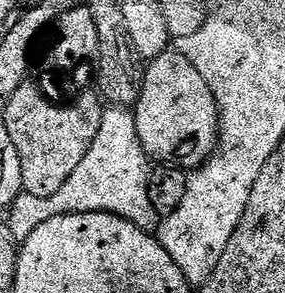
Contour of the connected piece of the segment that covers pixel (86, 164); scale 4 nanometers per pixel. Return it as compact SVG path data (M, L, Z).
M119 105L104 108L97 139L93 139L77 171L73 171L73 175L69 175L59 188L59 194L53 199L54 212L112 213L133 223L138 229L154 234L159 228L161 216L149 201L147 164L149 158L137 135L134 112Z

